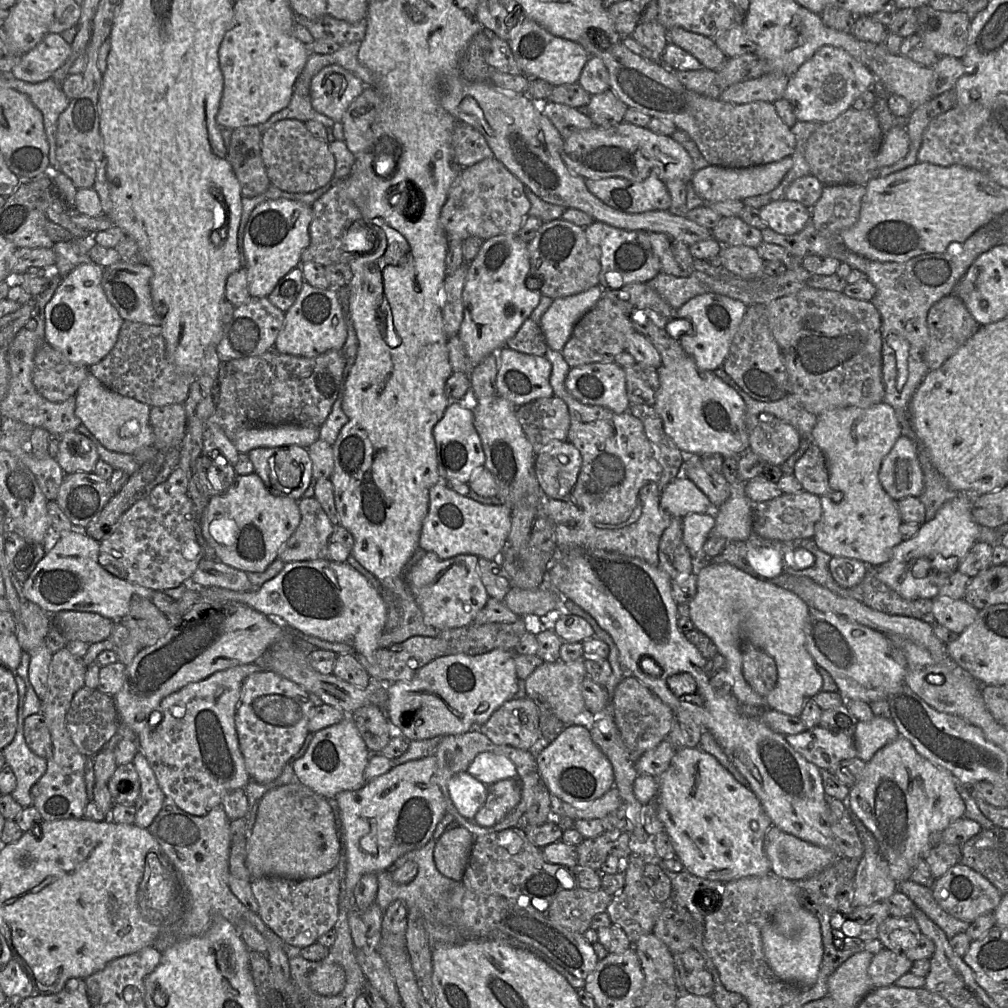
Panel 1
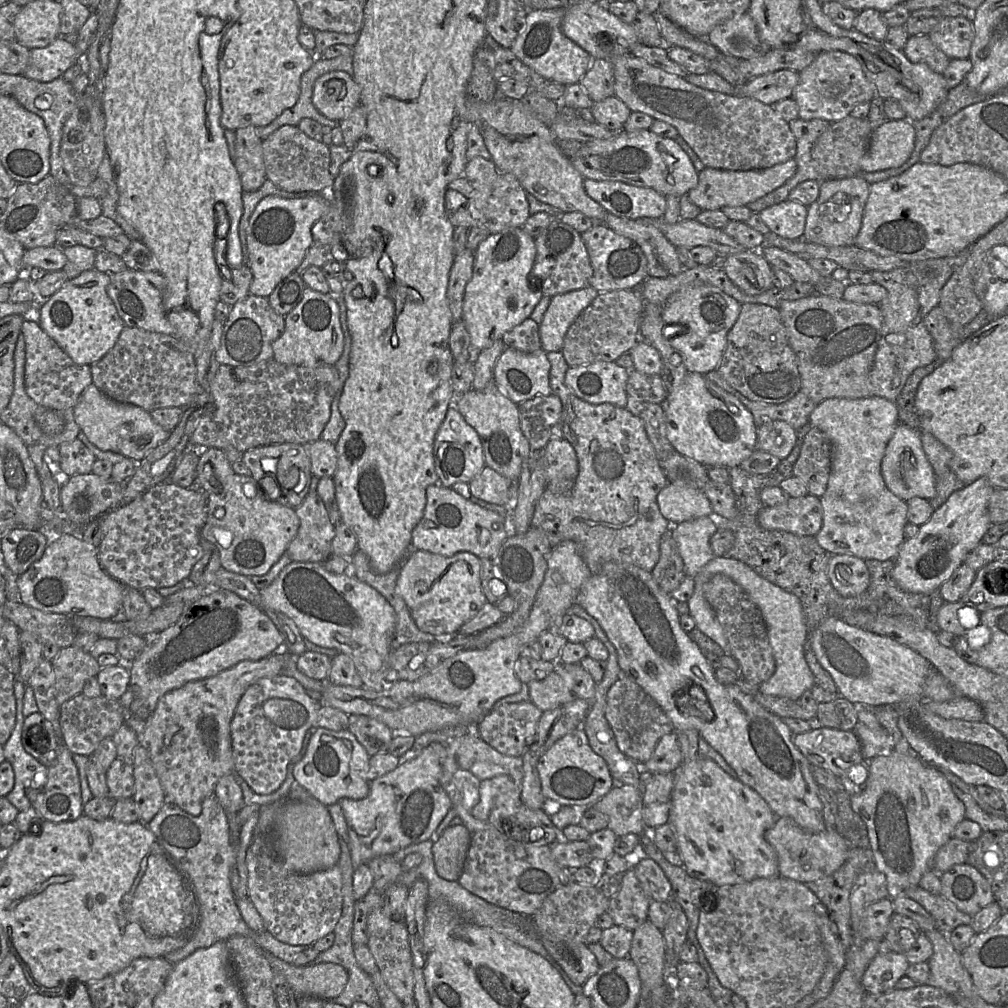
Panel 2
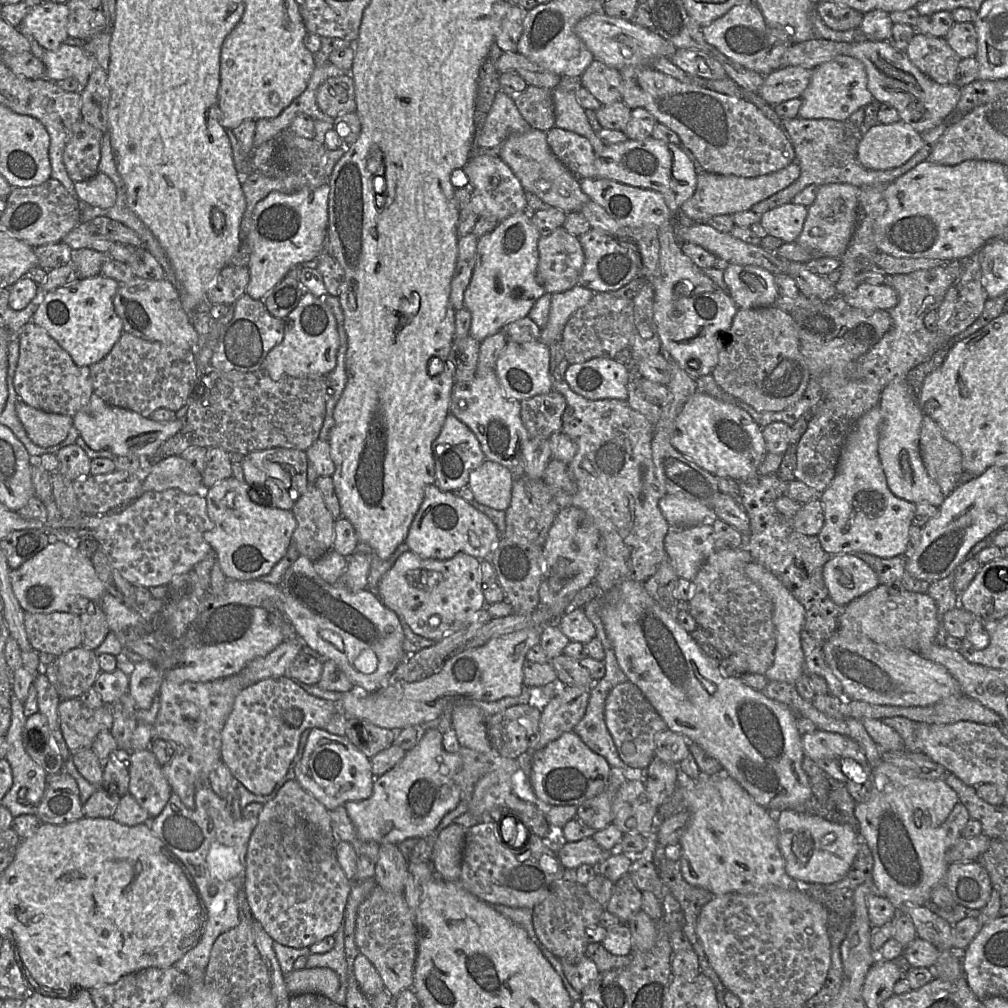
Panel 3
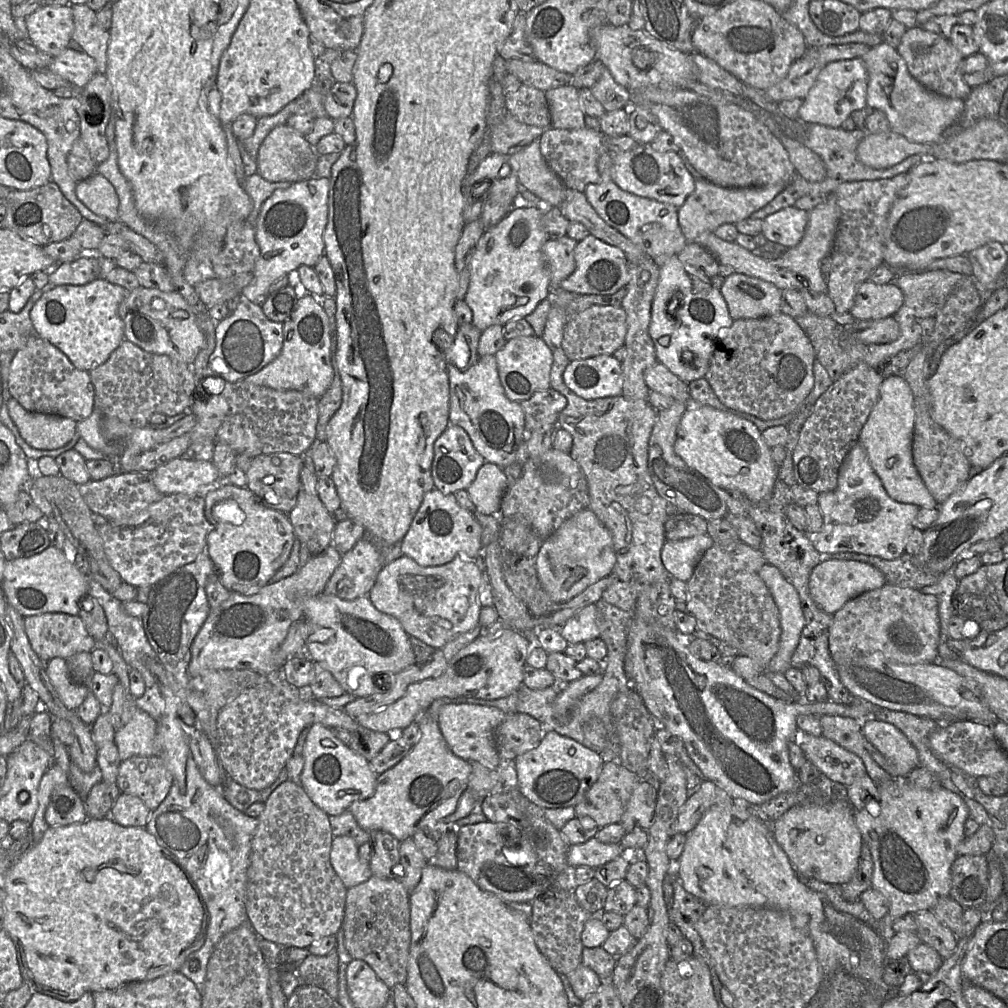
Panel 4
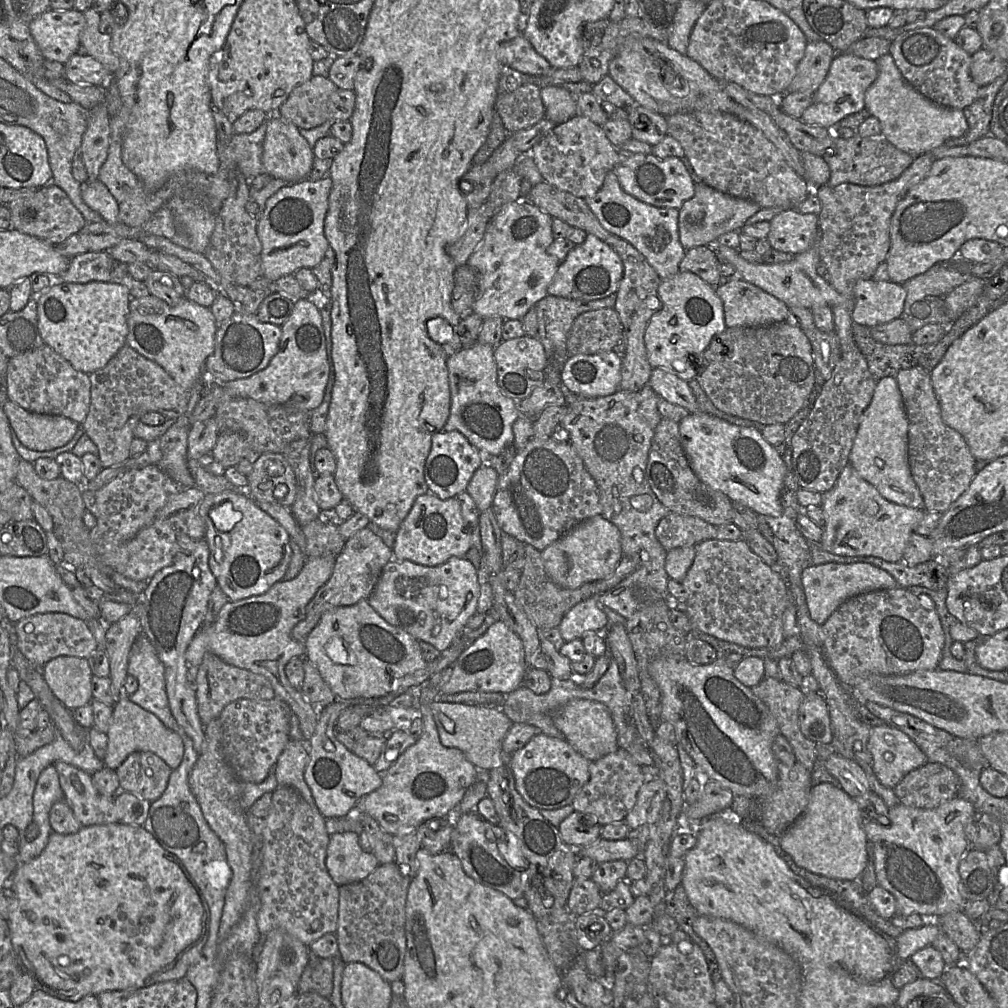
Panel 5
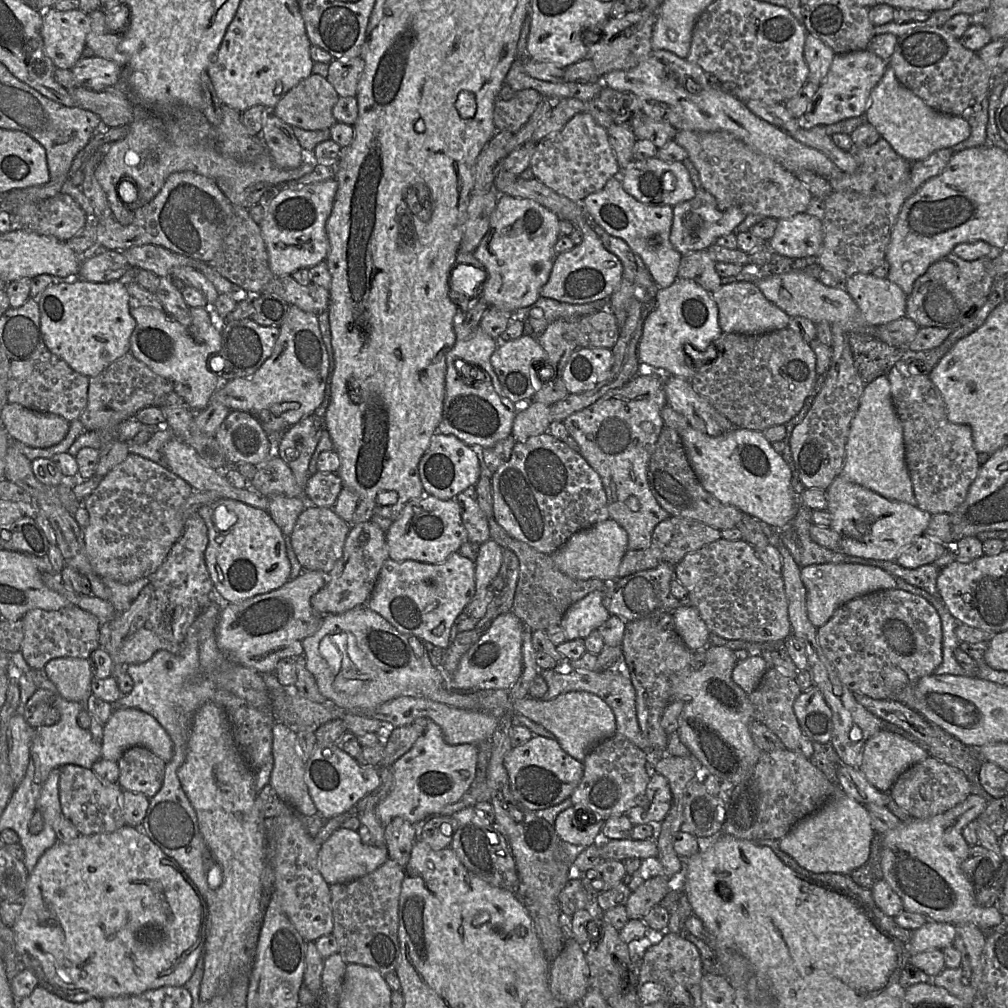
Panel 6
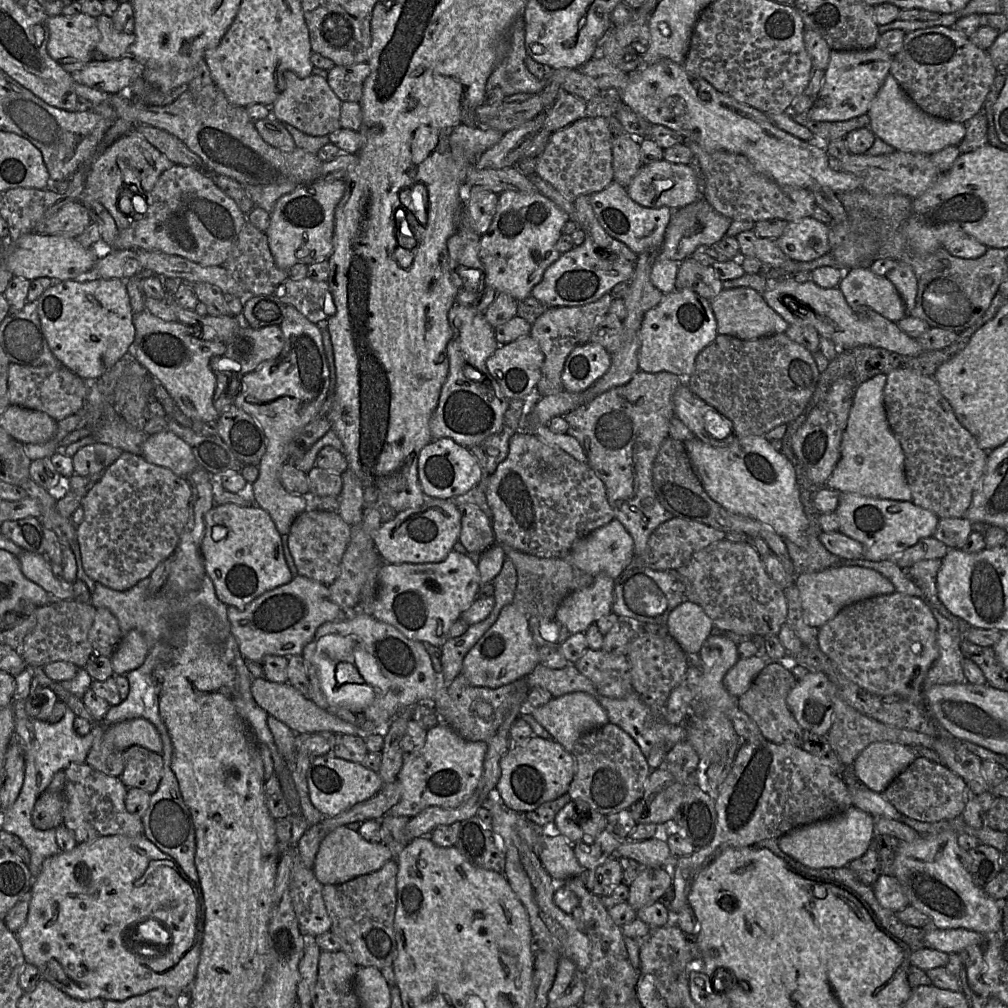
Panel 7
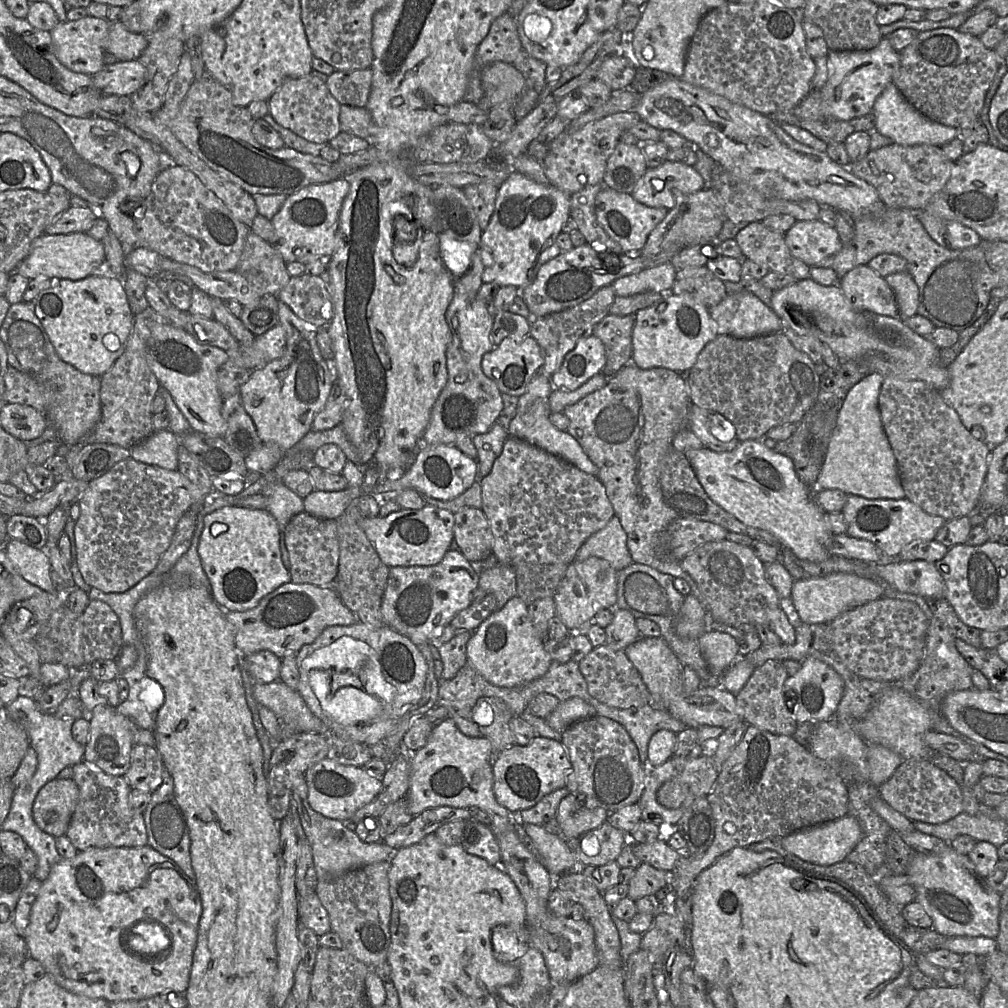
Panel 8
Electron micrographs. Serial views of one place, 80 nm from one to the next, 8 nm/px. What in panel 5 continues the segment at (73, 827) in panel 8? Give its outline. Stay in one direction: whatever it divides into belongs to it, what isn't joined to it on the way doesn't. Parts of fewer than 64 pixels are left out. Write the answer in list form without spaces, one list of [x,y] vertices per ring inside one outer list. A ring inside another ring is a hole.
[[[62,761],[56,762],[54,765],[58,772],[63,798],[71,807],[76,819],[82,826],[105,825],[119,822],[115,807],[115,797],[100,794],[93,784],[92,775]]]

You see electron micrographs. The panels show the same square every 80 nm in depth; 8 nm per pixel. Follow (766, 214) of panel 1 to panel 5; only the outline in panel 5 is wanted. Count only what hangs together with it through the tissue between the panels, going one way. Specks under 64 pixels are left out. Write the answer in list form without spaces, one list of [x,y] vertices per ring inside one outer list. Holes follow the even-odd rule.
[[[786,209],[770,220],[767,239],[772,248],[797,255],[806,251],[818,238],[818,215]]]

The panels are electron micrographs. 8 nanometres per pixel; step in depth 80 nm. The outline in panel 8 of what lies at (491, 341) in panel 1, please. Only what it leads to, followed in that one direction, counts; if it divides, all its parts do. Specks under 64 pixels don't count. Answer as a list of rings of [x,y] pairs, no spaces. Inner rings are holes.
[[[512,170],[506,181],[499,187],[494,212],[485,230],[482,231],[482,258],[484,283],[497,283],[499,286],[515,286],[520,290],[530,285],[539,268],[563,251],[557,244],[563,224],[570,217],[570,196],[551,184],[539,184],[527,176]]]

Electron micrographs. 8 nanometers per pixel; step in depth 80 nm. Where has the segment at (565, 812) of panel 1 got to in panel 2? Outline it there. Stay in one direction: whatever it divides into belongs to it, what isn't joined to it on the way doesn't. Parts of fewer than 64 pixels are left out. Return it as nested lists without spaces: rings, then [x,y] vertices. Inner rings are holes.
[[[615,783],[614,787],[605,796],[593,803],[592,806],[608,816],[608,828],[617,836],[628,833],[640,836],[648,831],[642,817],[643,793],[633,785]]]

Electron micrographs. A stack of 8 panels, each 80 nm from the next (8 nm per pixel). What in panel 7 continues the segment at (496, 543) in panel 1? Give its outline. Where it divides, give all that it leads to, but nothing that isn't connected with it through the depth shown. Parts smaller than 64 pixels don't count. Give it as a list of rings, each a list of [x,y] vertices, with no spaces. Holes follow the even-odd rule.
[[[426,498],[421,506],[399,512],[390,521],[382,523],[374,537],[374,543],[384,563],[439,563],[453,550],[454,544],[459,539],[460,532],[461,514],[453,500]]]

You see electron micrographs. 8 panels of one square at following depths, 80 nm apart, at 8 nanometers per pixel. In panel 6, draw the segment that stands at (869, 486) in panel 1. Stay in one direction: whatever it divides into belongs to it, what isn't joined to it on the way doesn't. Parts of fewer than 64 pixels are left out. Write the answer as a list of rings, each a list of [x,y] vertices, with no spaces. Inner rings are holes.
[[[838,475],[826,490],[827,511],[831,514],[830,527],[840,536],[840,551],[849,556],[880,561],[896,561],[899,555],[919,536],[925,534],[932,515],[917,506],[889,500],[878,493]]]

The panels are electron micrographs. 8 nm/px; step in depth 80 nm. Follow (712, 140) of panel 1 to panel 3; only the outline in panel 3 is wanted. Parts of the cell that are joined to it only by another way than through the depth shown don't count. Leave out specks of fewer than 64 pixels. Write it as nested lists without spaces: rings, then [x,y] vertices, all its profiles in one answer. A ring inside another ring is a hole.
[[[627,66],[620,70],[621,79],[622,79],[622,101],[630,108],[643,108],[652,114],[657,122],[664,124],[669,129],[674,131],[678,137],[680,138],[681,142],[692,152],[695,158],[698,160],[703,171],[720,174],[720,175],[734,175],[740,177],[757,177],[765,174],[769,174],[775,171],[778,171],[792,162],[795,162],[795,151],[792,146],[792,143],[787,136],[786,132],[779,126],[777,126],[773,121],[767,118],[759,109],[758,107],[741,98],[736,96],[729,96],[719,92],[715,92],[713,90],[680,82],[679,80],[662,73],[660,71],[655,70],[652,66]]]

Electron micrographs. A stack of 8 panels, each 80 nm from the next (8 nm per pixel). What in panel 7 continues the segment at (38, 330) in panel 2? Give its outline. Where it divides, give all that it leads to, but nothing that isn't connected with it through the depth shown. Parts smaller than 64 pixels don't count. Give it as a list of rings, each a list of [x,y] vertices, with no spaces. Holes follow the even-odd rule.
[[[10,362],[8,367],[10,404],[45,412],[56,421],[77,414],[83,408],[89,383],[63,364],[34,367]]]

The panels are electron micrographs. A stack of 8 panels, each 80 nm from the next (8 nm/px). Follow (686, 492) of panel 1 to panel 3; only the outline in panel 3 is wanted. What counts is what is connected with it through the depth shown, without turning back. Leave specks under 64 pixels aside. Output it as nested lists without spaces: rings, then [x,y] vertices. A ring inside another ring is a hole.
[[[666,494],[661,498],[659,508],[671,527],[696,526],[717,519],[713,509],[673,494]]]

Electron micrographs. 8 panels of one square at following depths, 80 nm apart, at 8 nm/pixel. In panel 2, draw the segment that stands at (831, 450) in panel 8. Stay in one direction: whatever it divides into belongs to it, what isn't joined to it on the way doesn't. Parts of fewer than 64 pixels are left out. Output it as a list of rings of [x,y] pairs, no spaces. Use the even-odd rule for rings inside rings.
[[[899,422],[886,447],[881,473],[889,491],[906,502],[914,497],[930,500],[936,495],[935,473],[924,453],[921,432],[903,423]]]

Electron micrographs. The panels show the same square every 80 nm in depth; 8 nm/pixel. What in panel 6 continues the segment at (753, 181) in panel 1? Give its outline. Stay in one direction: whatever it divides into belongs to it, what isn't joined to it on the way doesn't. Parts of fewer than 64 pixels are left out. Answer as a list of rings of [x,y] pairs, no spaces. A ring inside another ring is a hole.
[[[702,187],[697,190],[694,198],[673,207],[670,241],[683,256],[693,251],[708,249],[721,236],[734,232],[746,216],[746,213],[735,207],[719,209],[716,198]]]

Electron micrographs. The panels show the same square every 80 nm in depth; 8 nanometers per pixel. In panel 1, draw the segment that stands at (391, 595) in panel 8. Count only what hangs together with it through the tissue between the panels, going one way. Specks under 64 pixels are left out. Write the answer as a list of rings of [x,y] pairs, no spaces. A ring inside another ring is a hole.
[[[426,552],[406,573],[405,582],[422,612],[426,625],[438,631],[468,626],[489,598],[478,571],[479,558],[460,554],[440,559],[433,552]]]

